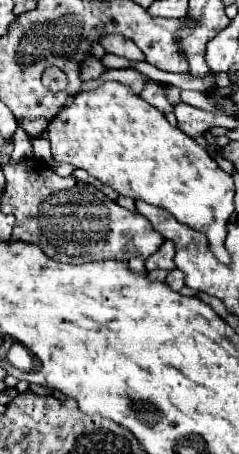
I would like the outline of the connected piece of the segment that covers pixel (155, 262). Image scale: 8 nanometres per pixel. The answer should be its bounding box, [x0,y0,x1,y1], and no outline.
[146,240,174,270]

